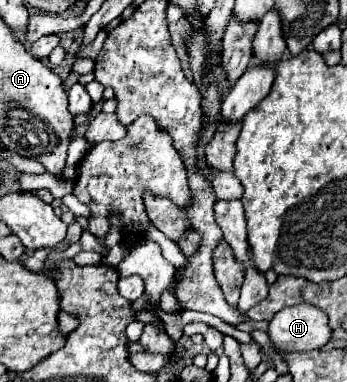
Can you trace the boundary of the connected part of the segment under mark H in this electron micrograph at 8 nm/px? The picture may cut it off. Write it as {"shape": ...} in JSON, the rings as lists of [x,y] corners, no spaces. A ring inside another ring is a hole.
{"shape":[[[295,304],[279,310],[269,322],[269,338],[281,352],[309,352],[331,338],[327,314],[311,304]]]}

